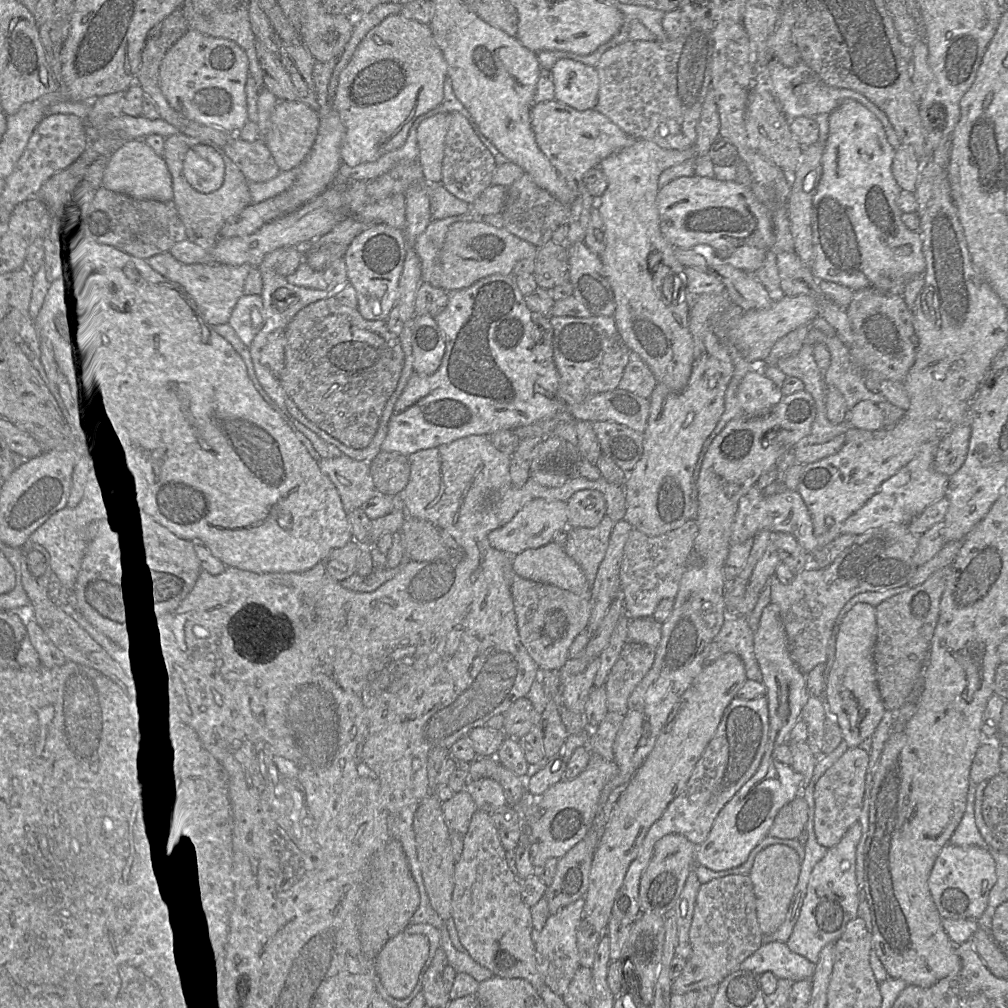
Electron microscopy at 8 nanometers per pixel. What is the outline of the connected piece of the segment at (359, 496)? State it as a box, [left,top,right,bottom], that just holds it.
[319,455,377,515]

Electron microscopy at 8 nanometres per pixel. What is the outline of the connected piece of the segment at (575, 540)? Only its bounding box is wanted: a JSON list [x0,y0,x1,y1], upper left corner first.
[563,516,614,586]

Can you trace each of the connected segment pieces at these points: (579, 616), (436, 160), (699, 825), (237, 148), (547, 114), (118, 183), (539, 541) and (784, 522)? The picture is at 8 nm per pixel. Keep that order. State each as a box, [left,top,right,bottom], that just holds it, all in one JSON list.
[[511,575,590,672],[417,112,448,183],[611,696,769,922],[223,134,279,182],[530,100,636,248],[104,138,173,202],[488,498,567,556],[730,484,819,554]]

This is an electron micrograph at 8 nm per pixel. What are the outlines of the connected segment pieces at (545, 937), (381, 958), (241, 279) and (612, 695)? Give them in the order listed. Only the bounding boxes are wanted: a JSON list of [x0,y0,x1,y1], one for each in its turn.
[[535,898,584,996],[375,931,429,999],[146,251,250,326],[603,641,656,715]]

